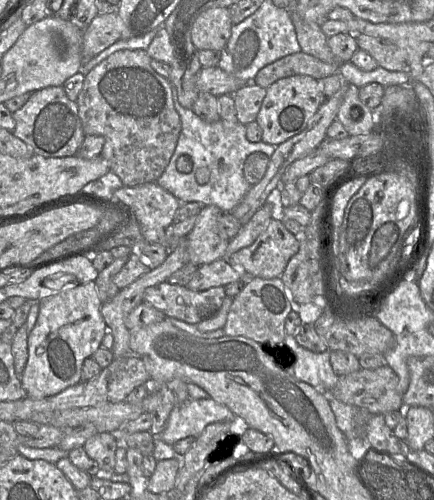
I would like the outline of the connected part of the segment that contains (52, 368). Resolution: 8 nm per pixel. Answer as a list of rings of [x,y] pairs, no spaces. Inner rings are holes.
[[[94,281],[76,282],[67,290],[44,296],[38,303],[39,314],[33,329],[28,333],[28,361],[20,381],[27,396],[43,399],[81,382],[83,362],[101,347],[108,326],[101,314],[102,302]]]

